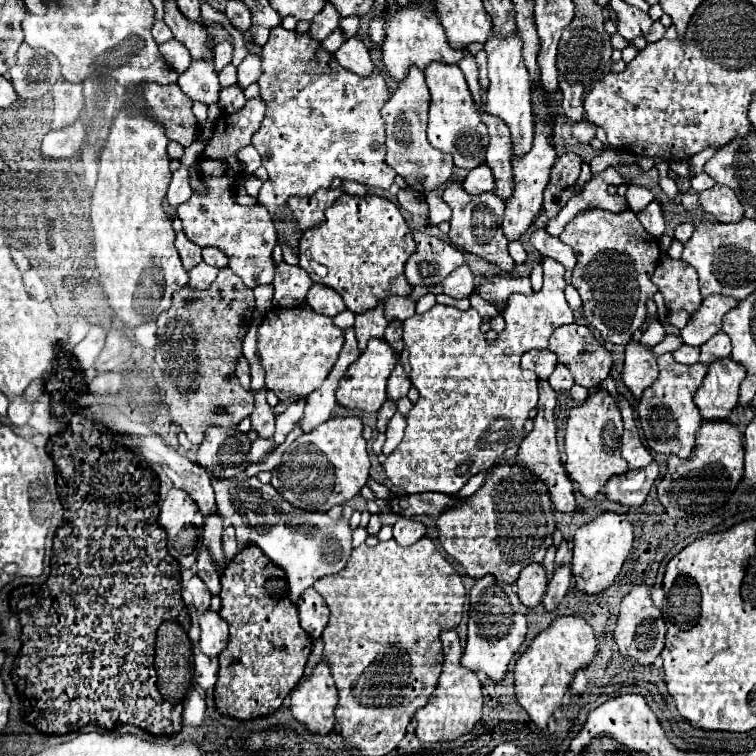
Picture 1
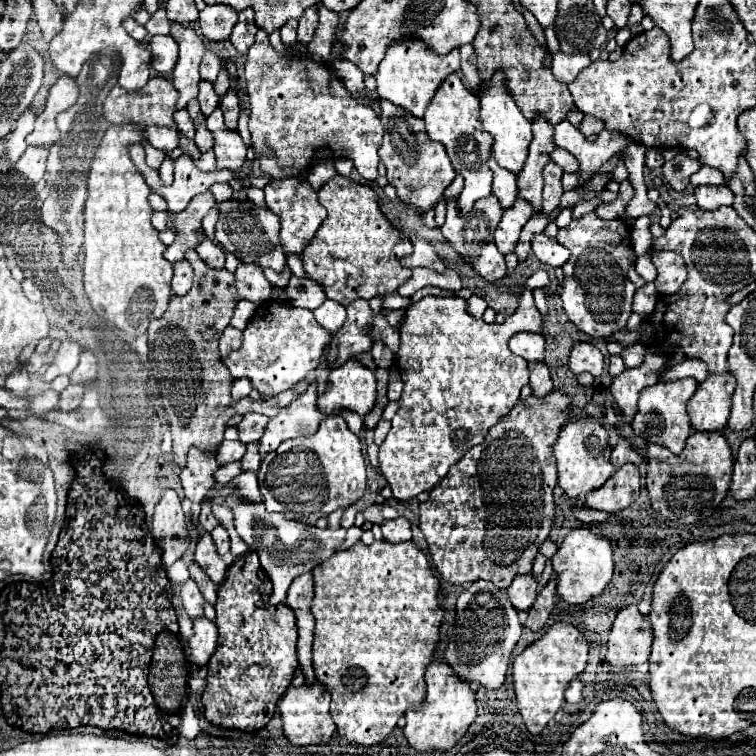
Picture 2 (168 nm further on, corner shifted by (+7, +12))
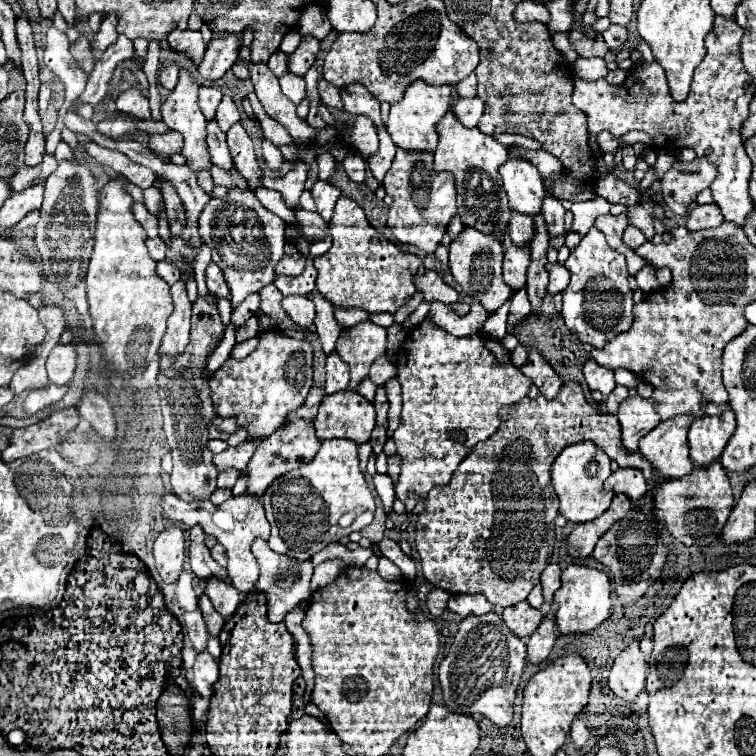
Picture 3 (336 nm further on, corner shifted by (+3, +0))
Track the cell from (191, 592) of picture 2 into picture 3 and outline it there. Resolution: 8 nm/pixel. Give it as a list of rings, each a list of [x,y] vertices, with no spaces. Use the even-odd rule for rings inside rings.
[[[196,608],[196,610],[192,610],[192,612],[186,612],[184,618],[182,618],[182,624],[184,624],[186,638],[192,642],[194,650],[196,650],[196,652],[206,650],[208,628],[206,628],[206,622],[204,622],[204,618],[202,618],[200,608]]]

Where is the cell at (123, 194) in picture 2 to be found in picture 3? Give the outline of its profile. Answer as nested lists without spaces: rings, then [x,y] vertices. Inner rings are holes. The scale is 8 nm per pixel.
[[[124,176],[110,178],[100,188],[100,210],[98,210],[98,224],[96,224],[96,238],[88,272],[86,272],[86,286],[88,286],[88,306],[92,324],[98,336],[98,342],[104,346],[104,358],[116,372],[136,372],[136,368],[144,368],[154,354],[158,354],[160,340],[166,332],[166,320],[174,310],[170,286],[156,274],[156,262],[150,258],[146,248],[146,230],[132,214],[132,196],[126,192],[128,180]]]

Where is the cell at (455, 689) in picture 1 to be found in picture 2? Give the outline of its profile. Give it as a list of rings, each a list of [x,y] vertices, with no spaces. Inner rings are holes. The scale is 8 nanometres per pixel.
[[[436,660],[426,670],[426,700],[420,708],[408,712],[404,736],[418,752],[448,752],[466,734],[476,718],[476,700],[468,682],[458,680],[452,668]]]

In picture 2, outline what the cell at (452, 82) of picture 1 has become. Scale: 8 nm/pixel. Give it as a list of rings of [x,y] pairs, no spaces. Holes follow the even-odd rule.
[[[456,72],[452,76],[448,76],[442,82],[442,86],[438,88],[434,100],[426,108],[424,122],[426,122],[428,136],[434,142],[444,144],[454,170],[458,174],[462,174],[462,178],[464,178],[464,190],[456,204],[458,212],[470,212],[470,208],[474,206],[476,200],[492,194],[490,192],[492,172],[488,168],[488,156],[490,156],[494,140],[488,132],[484,132],[482,120],[478,120],[478,98],[474,94],[470,94],[470,90],[462,84],[462,80],[458,78]]]

